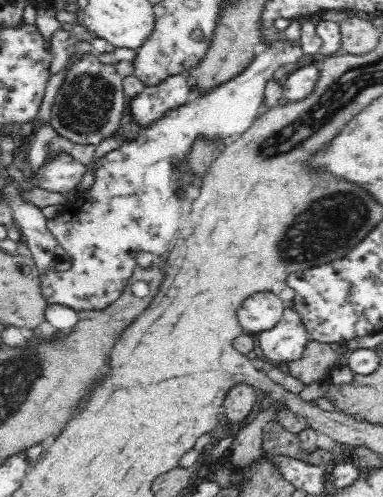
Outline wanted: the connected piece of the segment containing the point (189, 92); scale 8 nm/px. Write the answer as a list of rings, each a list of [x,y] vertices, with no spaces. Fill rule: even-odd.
[[[174,74],[158,82],[158,86],[145,87],[130,102],[132,120],[143,131],[158,118],[166,116],[168,110],[190,101],[190,96],[198,95],[198,90],[188,80],[188,74]]]

